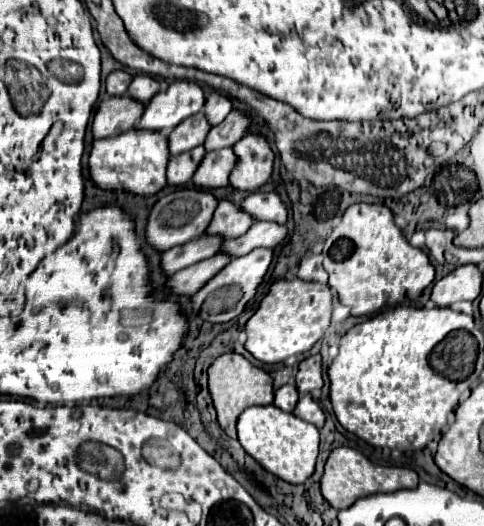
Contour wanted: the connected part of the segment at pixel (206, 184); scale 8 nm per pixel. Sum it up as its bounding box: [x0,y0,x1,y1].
[194,146,236,190]

